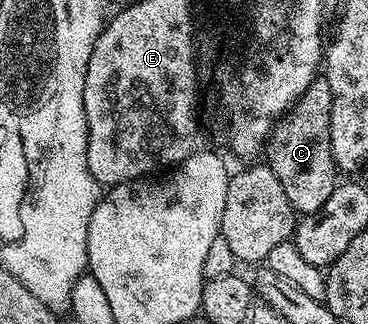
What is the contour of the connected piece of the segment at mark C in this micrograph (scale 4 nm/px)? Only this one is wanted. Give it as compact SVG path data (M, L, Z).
M316 78L300 94L300 98L278 117L264 149L265 163L276 174L280 186L295 213L305 214L320 210L336 187L334 155L330 145L332 122L332 90L324 78Z

